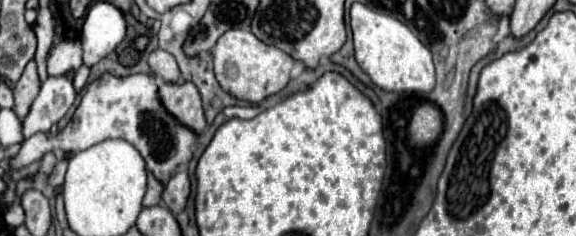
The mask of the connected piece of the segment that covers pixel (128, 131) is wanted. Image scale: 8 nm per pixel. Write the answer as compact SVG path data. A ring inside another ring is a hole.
M103 73L99 79L91 81L85 87L75 115L57 135L57 147L67 155L75 155L105 139L125 139L141 153L141 157L145 159L145 169L165 185L177 171L177 165L187 165L191 161L199 137L193 129L179 123L163 107L157 89L159 87L155 75L131 73L125 77L117 77L111 73Z

